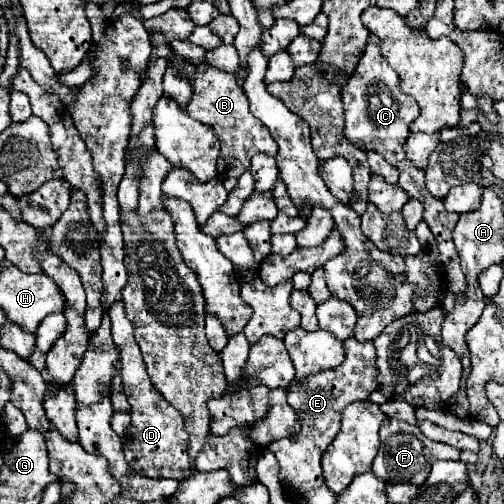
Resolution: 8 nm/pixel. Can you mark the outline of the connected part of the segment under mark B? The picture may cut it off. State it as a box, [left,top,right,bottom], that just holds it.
[151,35,277,179]

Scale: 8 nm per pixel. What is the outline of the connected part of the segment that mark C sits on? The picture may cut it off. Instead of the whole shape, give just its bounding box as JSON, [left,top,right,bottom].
[341,43,419,165]

